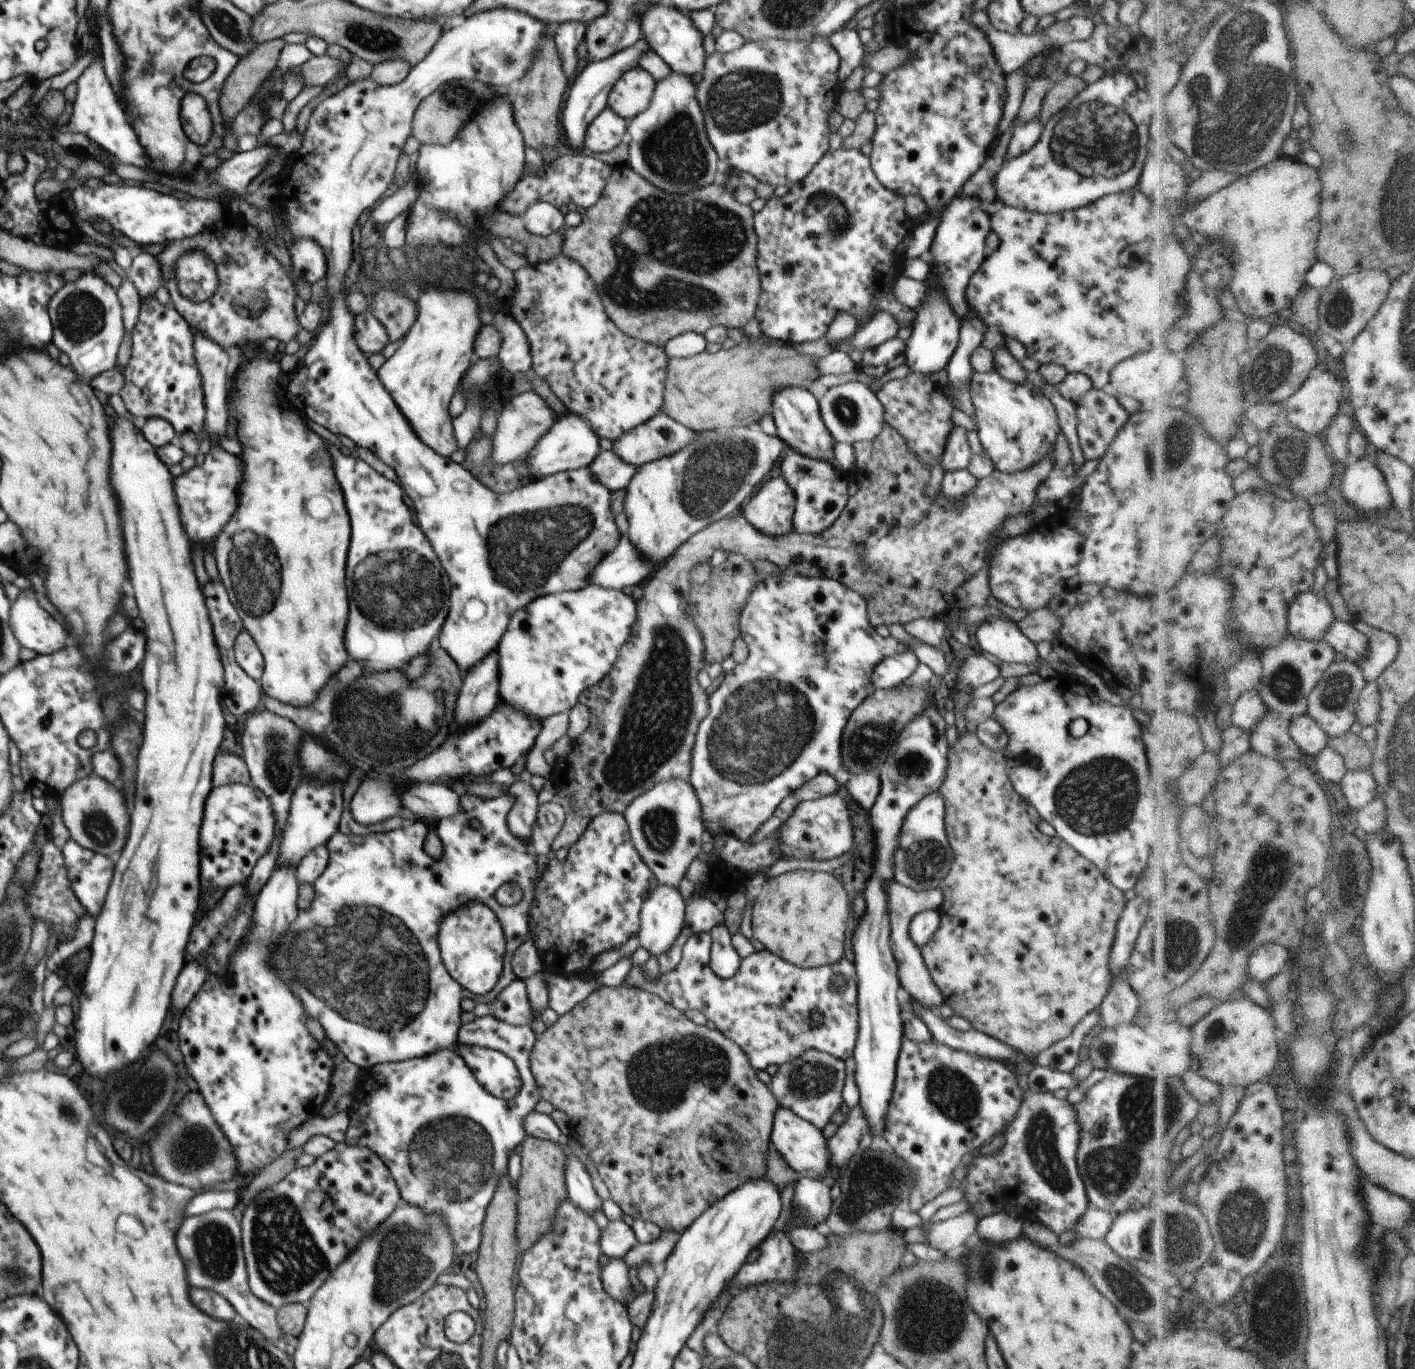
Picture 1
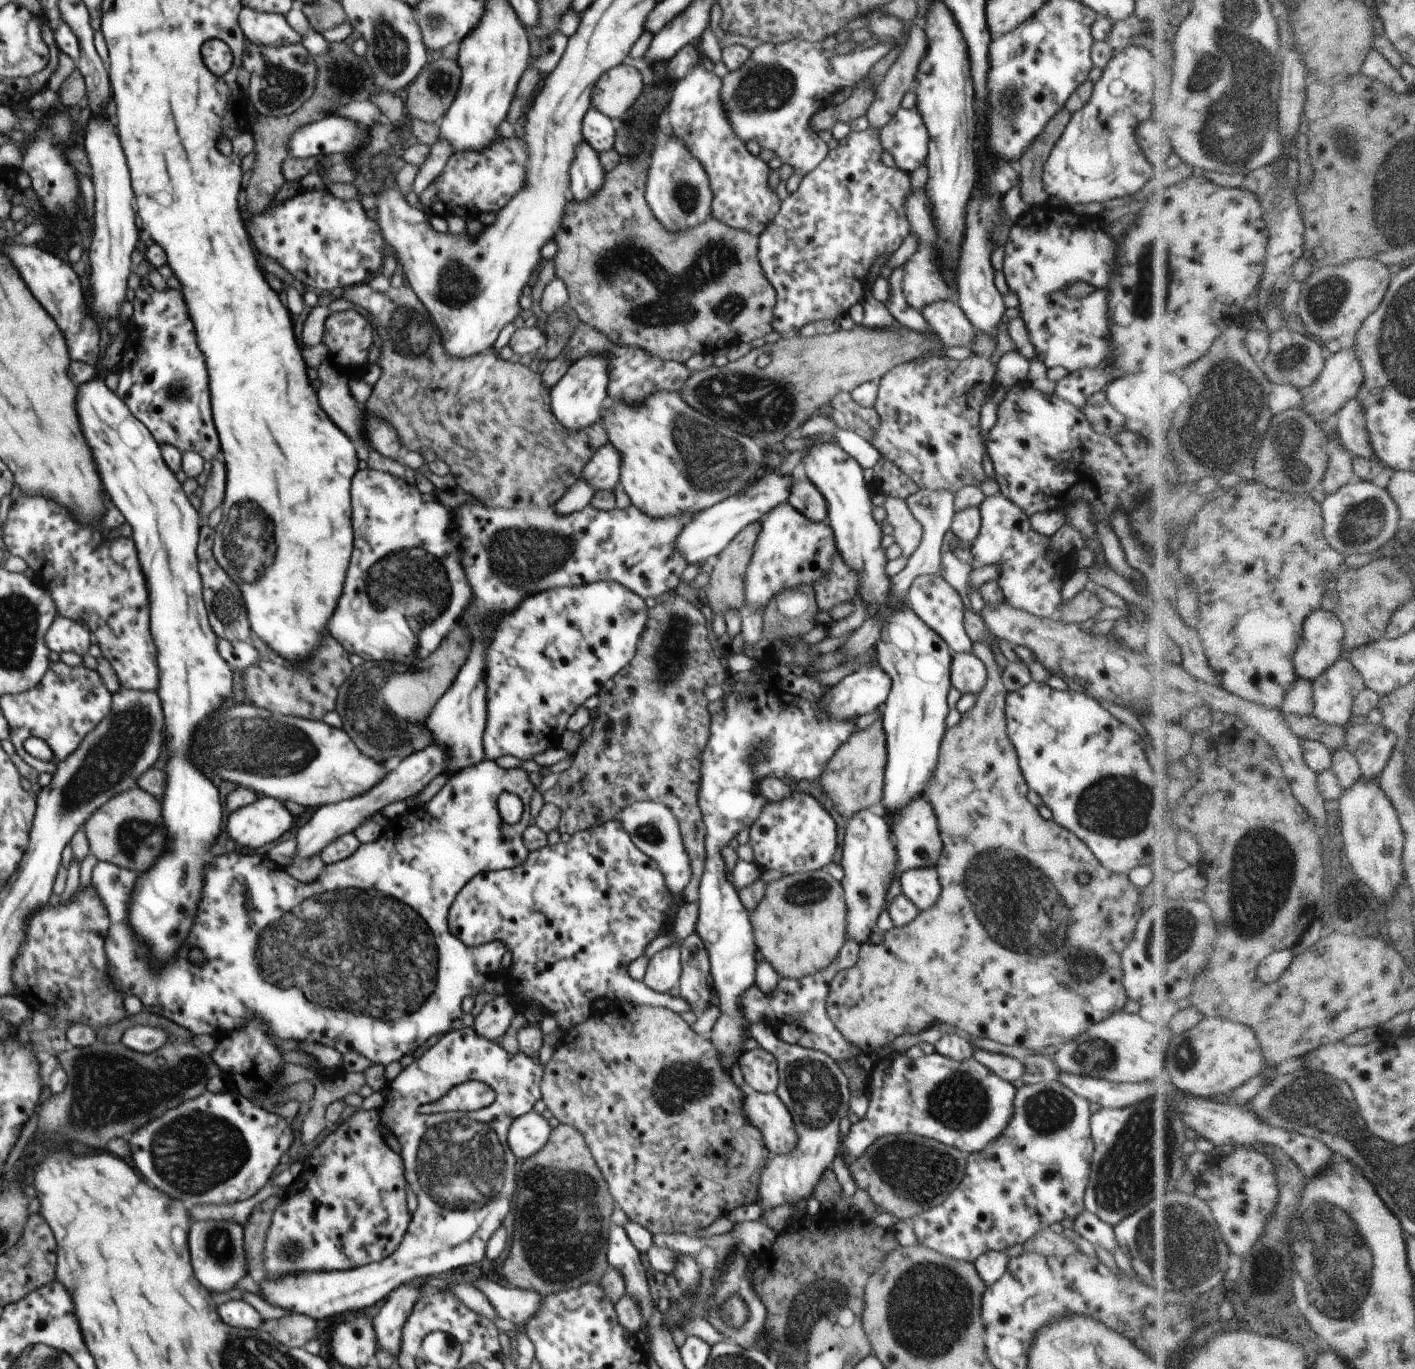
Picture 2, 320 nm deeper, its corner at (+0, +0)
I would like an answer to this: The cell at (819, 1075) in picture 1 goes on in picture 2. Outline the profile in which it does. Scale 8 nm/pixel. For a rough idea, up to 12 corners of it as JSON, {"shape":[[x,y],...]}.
{"shape":[[749,1034],[777,1060],[776,1094],[797,1146],[771,1154],[757,1186],[764,1208],[812,1198],[839,1152],[852,1095],[839,1061]]}

